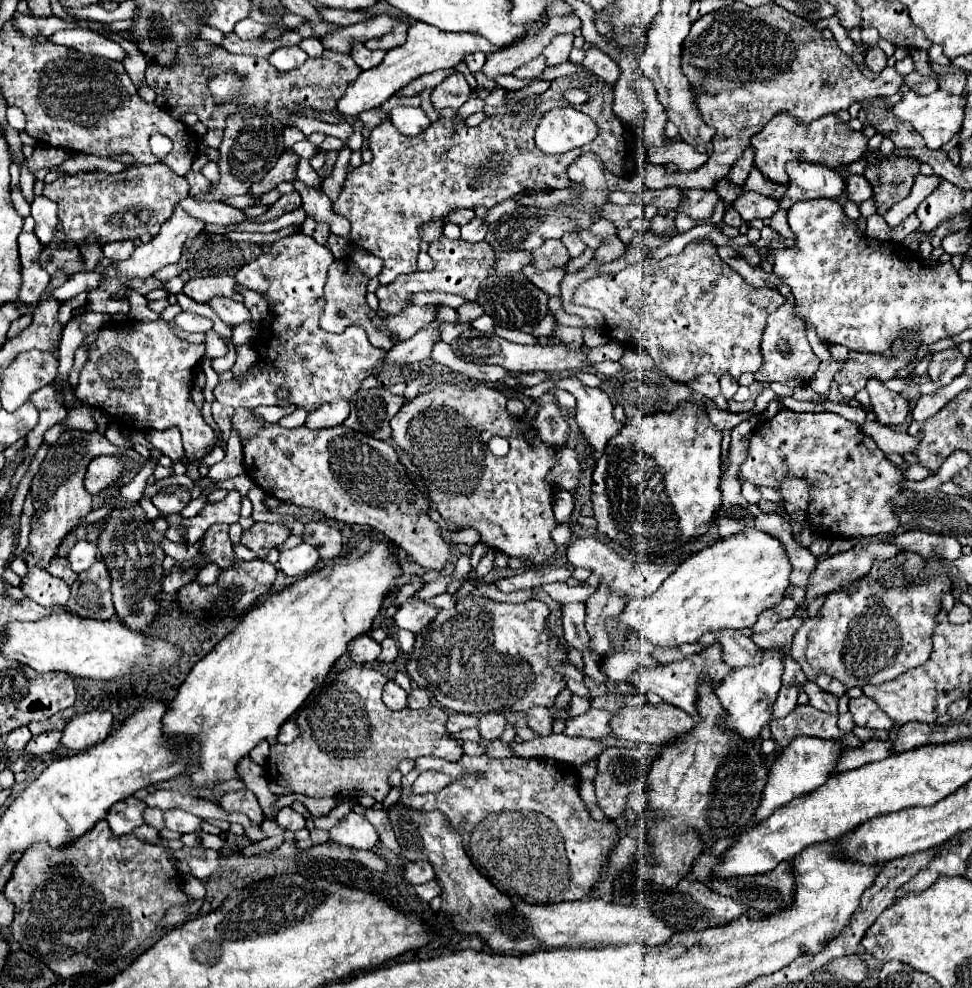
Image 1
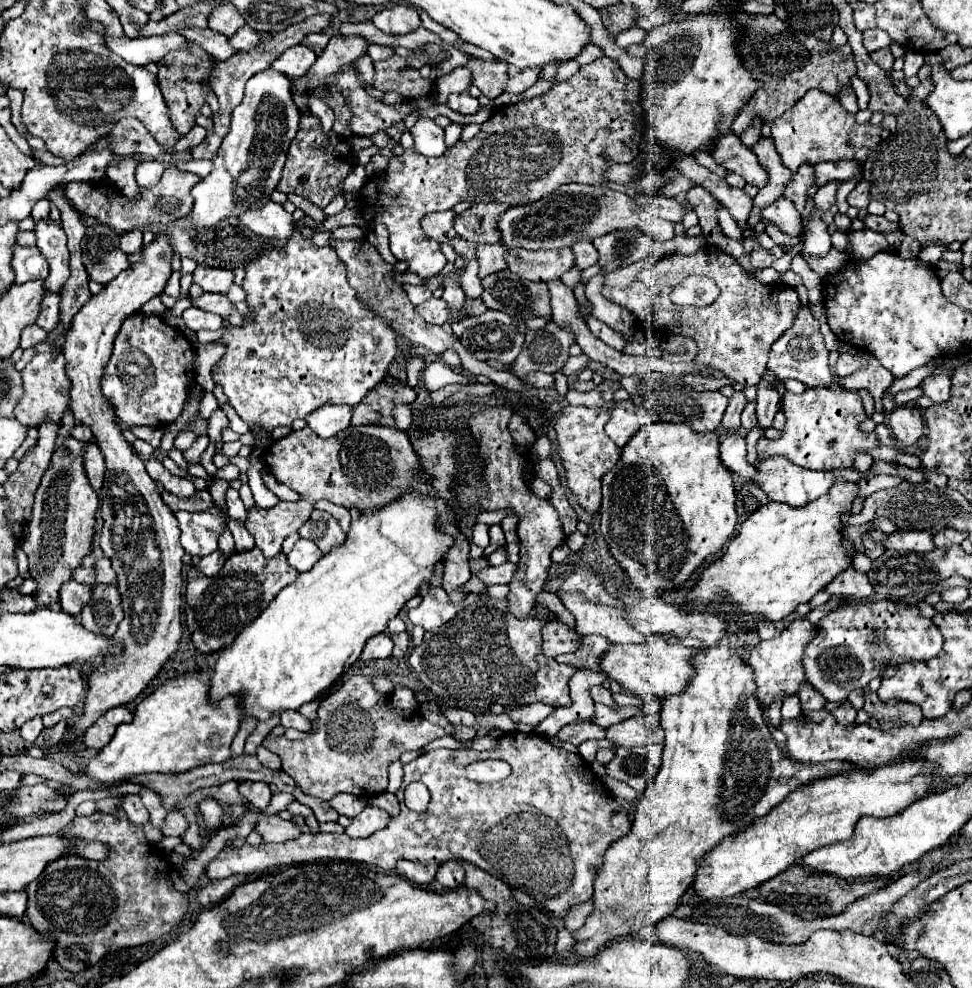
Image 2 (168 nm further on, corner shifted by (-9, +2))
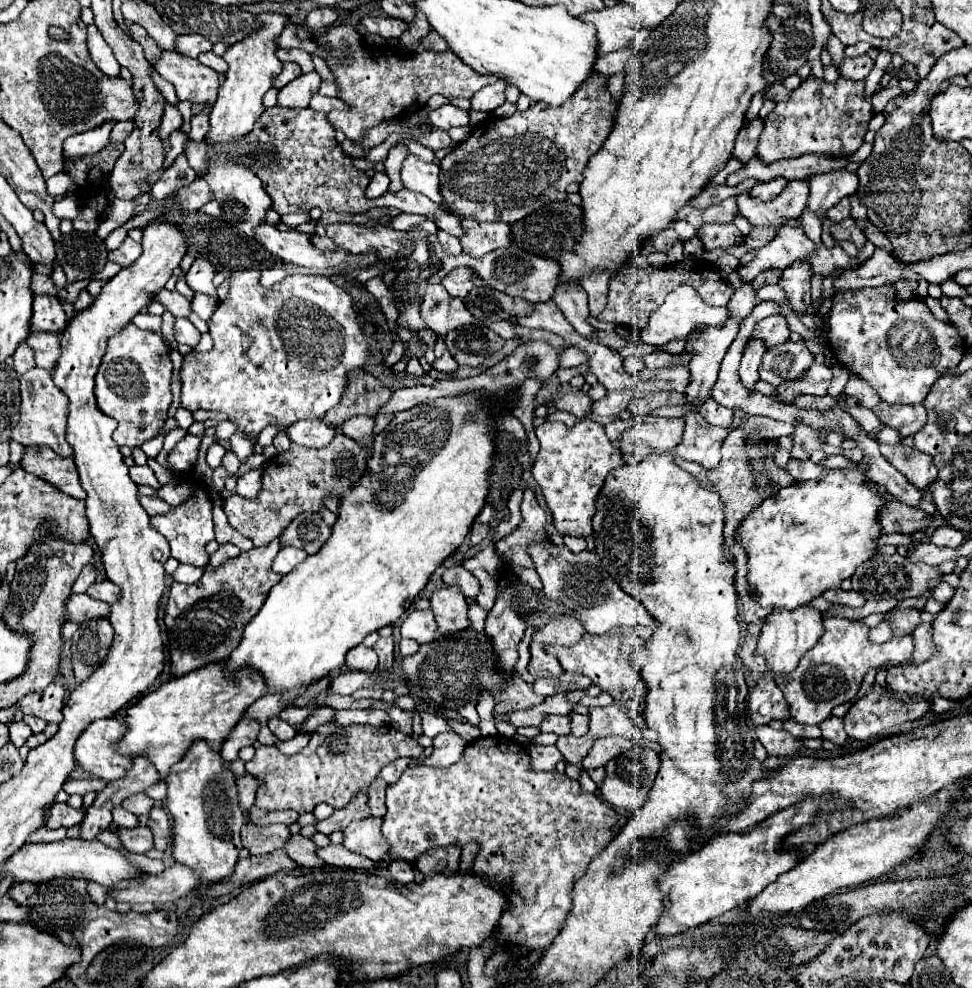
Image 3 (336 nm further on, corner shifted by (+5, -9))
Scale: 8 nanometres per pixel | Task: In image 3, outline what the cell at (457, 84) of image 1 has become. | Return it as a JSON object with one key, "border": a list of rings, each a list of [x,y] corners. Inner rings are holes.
{"border":[[[453,104],[441,106],[437,110],[429,112],[429,122],[441,130],[449,130],[453,126],[465,126],[469,124],[469,114],[465,110],[459,110]]]}

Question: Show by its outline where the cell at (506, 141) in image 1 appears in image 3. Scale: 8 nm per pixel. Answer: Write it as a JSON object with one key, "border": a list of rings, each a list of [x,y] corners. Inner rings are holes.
{"border":[[[595,72],[595,74],[591,74],[591,76],[587,78],[587,82],[583,82],[583,84],[577,88],[577,94],[573,94],[565,104],[561,104],[561,106],[557,106],[557,108],[553,108],[553,106],[549,106],[549,104],[545,104],[545,102],[537,102],[531,110],[525,110],[525,112],[519,112],[519,110],[517,110],[517,112],[515,112],[513,116],[509,116],[509,118],[497,118],[497,120],[479,124],[479,126],[475,128],[475,132],[473,132],[463,144],[459,144],[451,154],[447,154],[447,156],[441,160],[439,180],[441,180],[441,196],[443,196],[443,202],[445,202],[445,206],[441,206],[441,208],[443,208],[447,214],[455,214],[455,216],[459,216],[459,218],[475,218],[475,220],[479,220],[479,222],[507,222],[507,224],[511,224],[511,222],[517,222],[517,220],[529,216],[533,210],[545,206],[547,202],[567,200],[567,186],[569,186],[571,182],[581,182],[581,180],[583,180],[581,174],[583,174],[589,158],[599,152],[599,148],[603,146],[605,138],[609,136],[609,132],[611,132],[611,128],[613,128],[615,110],[617,110],[617,102],[613,100],[613,96],[611,96],[609,90],[607,90],[607,76]]]}

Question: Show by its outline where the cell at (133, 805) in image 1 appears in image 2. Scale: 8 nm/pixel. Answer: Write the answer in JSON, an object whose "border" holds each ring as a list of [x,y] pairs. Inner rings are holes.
{"border":[[[127,795],[123,801],[123,809],[125,809],[129,821],[135,825],[145,825],[149,821],[149,811],[143,807],[139,795]]]}

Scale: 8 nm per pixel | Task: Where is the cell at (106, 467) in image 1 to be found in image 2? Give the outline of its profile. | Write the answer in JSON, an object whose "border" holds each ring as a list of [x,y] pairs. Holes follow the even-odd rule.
{"border":[[[91,441],[89,445],[85,445],[85,453],[83,453],[83,467],[85,467],[85,475],[91,483],[91,487],[95,491],[101,489],[103,485],[103,473],[105,473],[105,459],[99,451],[99,447]]]}

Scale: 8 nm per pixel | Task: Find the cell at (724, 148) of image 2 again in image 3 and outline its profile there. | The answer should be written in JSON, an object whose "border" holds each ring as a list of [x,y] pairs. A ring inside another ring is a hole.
{"border":[[[793,180],[787,184],[781,196],[773,202],[763,202],[753,198],[749,192],[735,196],[739,212],[753,224],[753,226],[783,226],[785,218],[797,218],[805,208],[805,194],[809,186],[805,180]]]}

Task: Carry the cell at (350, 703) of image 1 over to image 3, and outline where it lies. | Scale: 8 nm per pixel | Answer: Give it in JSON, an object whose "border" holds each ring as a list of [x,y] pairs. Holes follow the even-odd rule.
{"border":[[[335,720],[321,724],[309,744],[299,752],[285,756],[271,752],[271,746],[259,746],[253,760],[245,762],[245,770],[265,780],[265,788],[257,790],[255,806],[263,810],[295,810],[299,814],[313,812],[319,802],[333,808],[347,806],[357,794],[367,792],[379,770],[389,762],[409,756],[423,756],[423,746],[415,738],[401,734],[393,726],[371,726],[371,724],[349,724],[337,726]]]}

